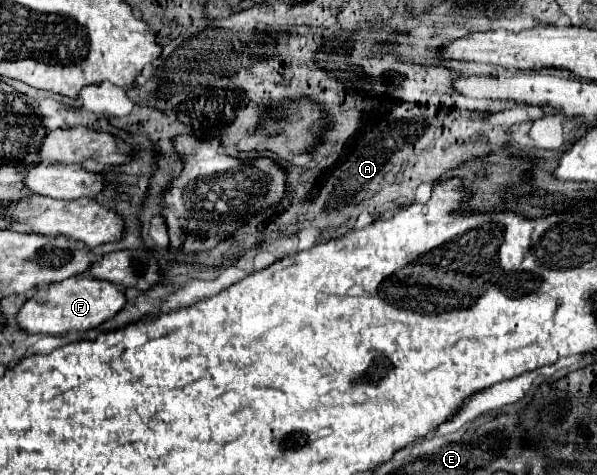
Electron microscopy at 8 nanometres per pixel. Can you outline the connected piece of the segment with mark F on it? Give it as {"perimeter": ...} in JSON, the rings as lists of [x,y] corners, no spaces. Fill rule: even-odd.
{"perimeter":[[[78,275],[78,277],[68,277],[66,281],[60,283],[42,285],[20,309],[18,321],[20,327],[28,333],[58,335],[68,331],[88,331],[112,319],[124,307],[124,303],[126,303],[124,291],[114,283],[100,281],[88,275]]]}

